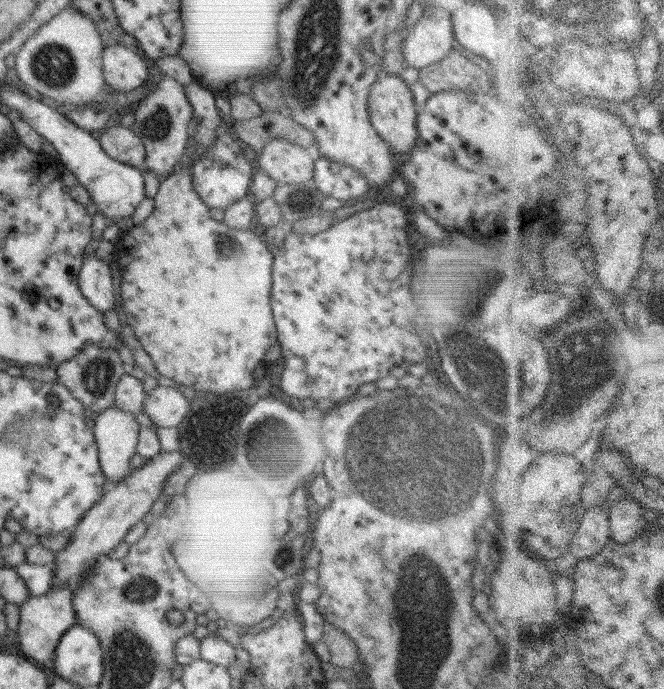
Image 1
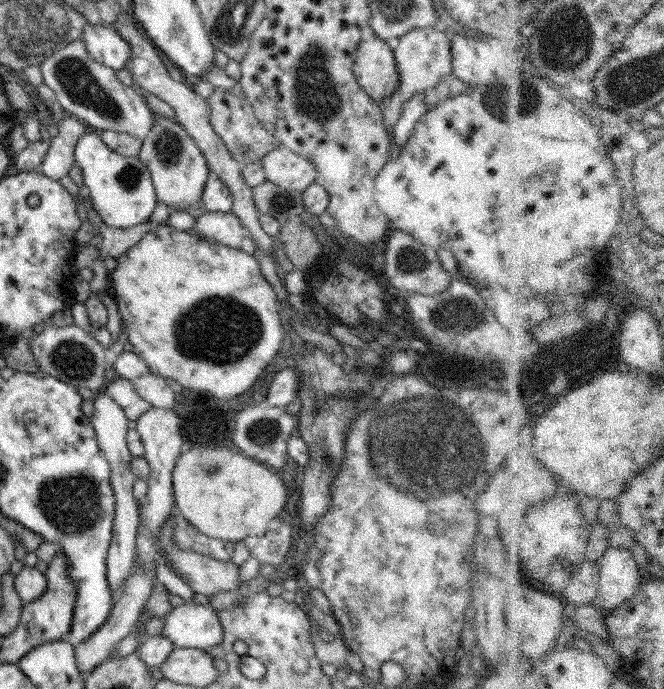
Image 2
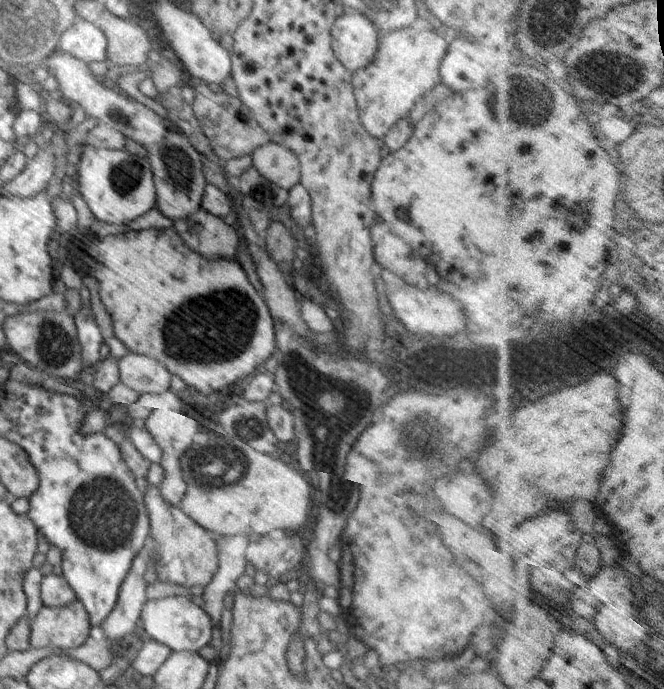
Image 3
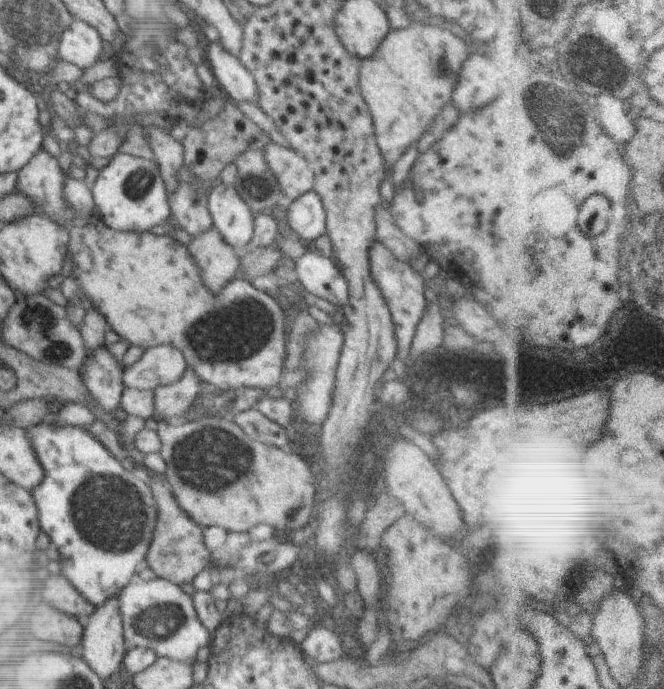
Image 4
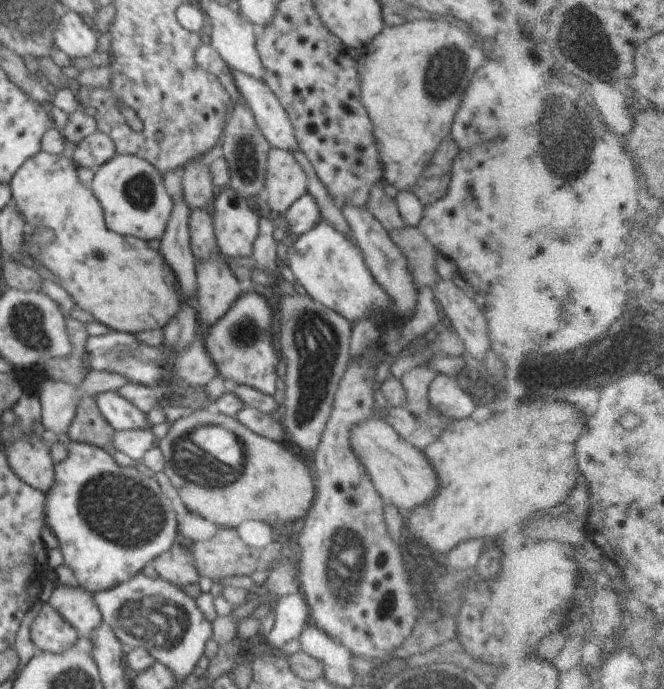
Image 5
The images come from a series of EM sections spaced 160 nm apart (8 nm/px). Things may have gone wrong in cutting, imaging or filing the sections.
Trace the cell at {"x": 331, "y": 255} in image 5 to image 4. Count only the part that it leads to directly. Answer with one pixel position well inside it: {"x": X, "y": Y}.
{"x": 317, "y": 272}

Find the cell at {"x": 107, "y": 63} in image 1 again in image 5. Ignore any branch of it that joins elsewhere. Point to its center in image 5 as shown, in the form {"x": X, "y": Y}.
{"x": 72, "y": 35}

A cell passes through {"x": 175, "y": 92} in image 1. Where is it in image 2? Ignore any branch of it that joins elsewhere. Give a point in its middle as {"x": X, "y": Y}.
{"x": 179, "y": 172}

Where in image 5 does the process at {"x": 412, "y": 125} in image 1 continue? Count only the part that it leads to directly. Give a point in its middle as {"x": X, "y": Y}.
{"x": 345, "y": 6}

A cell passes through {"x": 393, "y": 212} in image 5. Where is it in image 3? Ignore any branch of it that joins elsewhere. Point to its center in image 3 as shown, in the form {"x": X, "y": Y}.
{"x": 391, "y": 253}

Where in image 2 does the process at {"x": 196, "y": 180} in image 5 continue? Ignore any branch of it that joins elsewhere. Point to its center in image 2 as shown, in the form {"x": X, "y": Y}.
{"x": 234, "y": 119}

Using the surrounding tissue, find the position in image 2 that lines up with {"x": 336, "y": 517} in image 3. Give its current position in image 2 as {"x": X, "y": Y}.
{"x": 327, "y": 513}

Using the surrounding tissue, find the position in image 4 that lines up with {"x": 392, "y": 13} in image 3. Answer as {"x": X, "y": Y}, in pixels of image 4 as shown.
{"x": 401, "y": 17}

